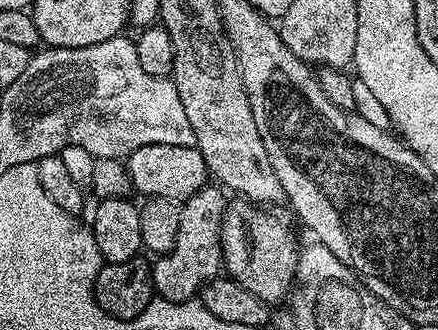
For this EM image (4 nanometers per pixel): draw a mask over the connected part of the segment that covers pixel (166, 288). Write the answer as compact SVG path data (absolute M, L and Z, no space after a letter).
M216 185L202 187L183 202L182 217L176 244L168 254L159 256L151 266L155 292L173 303L193 300L211 280L217 278L223 268L222 217L226 214L228 199Z

